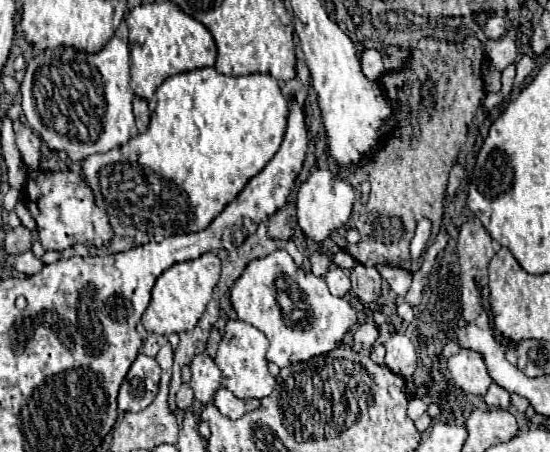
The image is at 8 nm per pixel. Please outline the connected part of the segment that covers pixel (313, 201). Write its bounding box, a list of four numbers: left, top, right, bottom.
[297,167,355,243]

